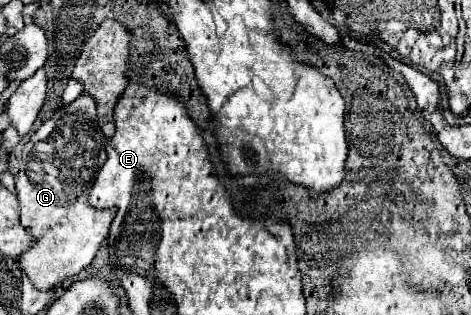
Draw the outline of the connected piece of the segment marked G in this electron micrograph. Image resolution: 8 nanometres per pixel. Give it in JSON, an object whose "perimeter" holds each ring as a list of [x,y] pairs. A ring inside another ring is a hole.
{"perimeter":[[[80,95],[68,107],[58,107],[54,115],[42,123],[42,127],[30,137],[22,151],[22,159],[18,163],[16,175],[16,195],[20,203],[20,225],[24,225],[30,235],[36,239],[36,245],[28,247],[18,259],[18,267],[30,277],[32,285],[40,291],[54,291],[64,285],[68,277],[78,275],[84,267],[88,267],[98,251],[98,247],[106,241],[110,223],[114,213],[110,209],[92,209],[88,205],[88,189],[92,189],[92,181],[100,167],[106,161],[106,141],[96,129],[96,103],[88,95]]]}

